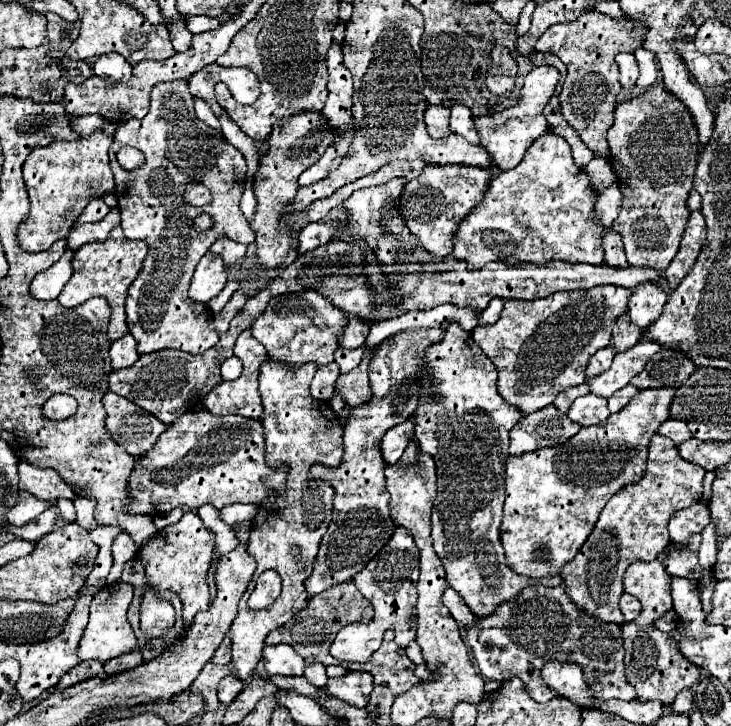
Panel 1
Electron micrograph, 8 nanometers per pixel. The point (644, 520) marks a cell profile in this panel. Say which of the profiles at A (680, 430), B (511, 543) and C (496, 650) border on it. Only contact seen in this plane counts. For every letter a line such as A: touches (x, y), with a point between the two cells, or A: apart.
A: touches (667, 437)
B: touches (607, 502)
C: touches (584, 611)

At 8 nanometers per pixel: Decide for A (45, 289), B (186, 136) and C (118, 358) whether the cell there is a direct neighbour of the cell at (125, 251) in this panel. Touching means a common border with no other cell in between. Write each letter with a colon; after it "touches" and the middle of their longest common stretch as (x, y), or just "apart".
A: touches (71, 275)
B: touches (137, 274)
C: touches (121, 337)

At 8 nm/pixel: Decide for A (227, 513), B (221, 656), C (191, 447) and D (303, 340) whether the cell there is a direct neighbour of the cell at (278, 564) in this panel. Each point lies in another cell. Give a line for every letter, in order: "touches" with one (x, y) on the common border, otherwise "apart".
A: touches (256, 513)
B: touches (231, 648)
C: touches (270, 467)
D: touches (289, 366)

